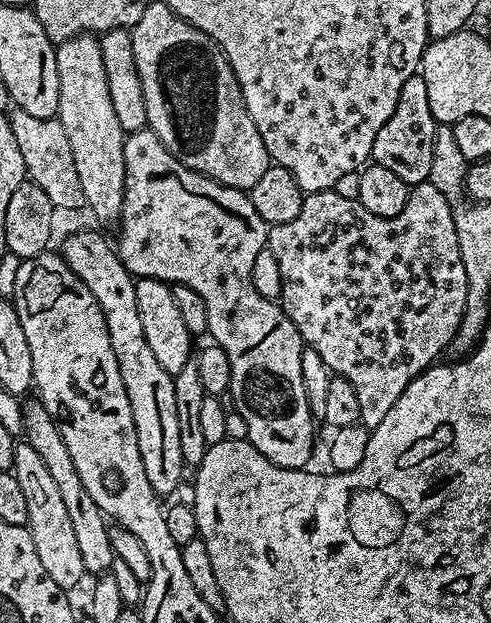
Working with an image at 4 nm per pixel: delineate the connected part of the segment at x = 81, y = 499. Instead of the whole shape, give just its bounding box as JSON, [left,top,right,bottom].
[23,399,115,573]

